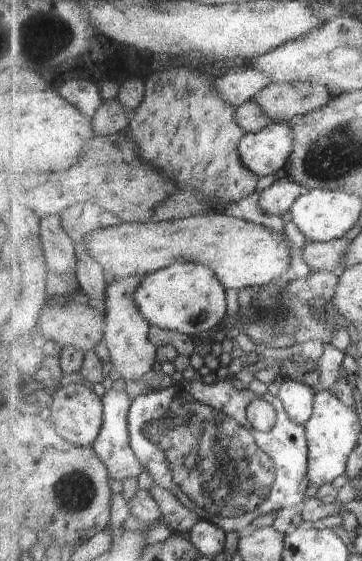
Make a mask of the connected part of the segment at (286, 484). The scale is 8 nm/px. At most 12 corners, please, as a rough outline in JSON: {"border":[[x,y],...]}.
{"border":[[234,378],[134,400],[131,444],[199,521],[308,496],[306,428]]}

